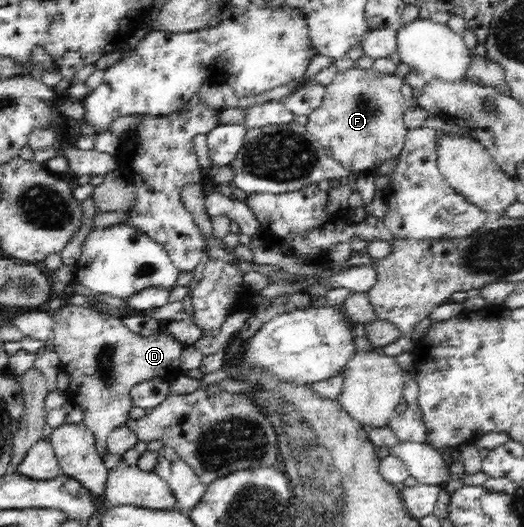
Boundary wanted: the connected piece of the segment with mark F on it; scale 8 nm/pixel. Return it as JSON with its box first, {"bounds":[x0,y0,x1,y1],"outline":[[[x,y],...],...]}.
{"bounds":[306,66,410,173],"outline":[[[353,66],[345,71],[338,71],[333,83],[325,86],[326,93],[322,105],[309,115],[306,124],[309,135],[317,139],[327,155],[339,161],[340,166],[352,173],[376,172],[383,163],[397,160],[410,131],[404,123],[405,111],[410,106],[408,99],[403,96],[403,85],[403,78],[395,74],[381,75],[373,68],[360,69]]]}

